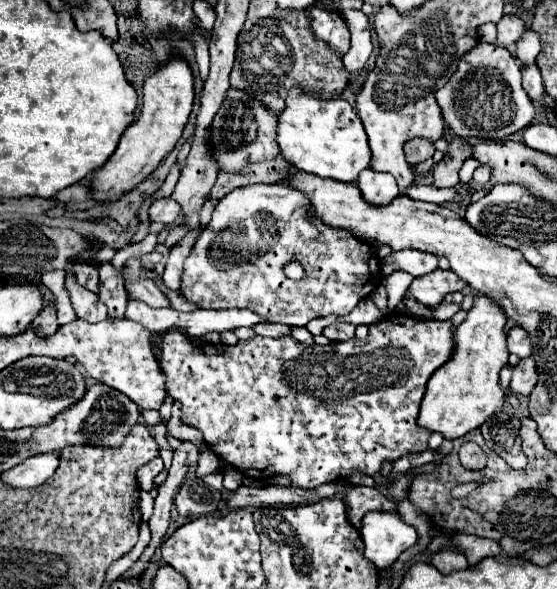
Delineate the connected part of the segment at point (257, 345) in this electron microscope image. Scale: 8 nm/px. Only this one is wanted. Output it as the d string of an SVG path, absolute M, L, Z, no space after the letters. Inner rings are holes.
M392 313L376 323L370 325L370 335L360 341L360 339L350 339L350 341L338 341L338 343L330 343L330 345L302 345L292 337L282 337L282 339L266 339L266 337L254 337L250 341L240 341L234 347L228 345L202 345L202 347L194 347L190 343L190 339L180 333L180 331L170 331L164 335L162 341L162 359L160 359L160 367L166 373L166 387L168 387L168 395L172 399L178 399L182 403L182 415L180 421L184 425L196 427L198 431L202 431L204 441L210 445L212 453L222 457L226 463L234 465L238 471L242 471L246 477L250 479L266 479L266 477L274 477L274 475L290 475L292 483L296 487L304 487L304 489L314 489L322 483L330 483L330 481L338 481L344 479L352 473L364 473L364 475L376 475L380 473L380 465L382 461L396 461L408 453L422 453L426 449L430 431L420 429L416 425L416 417L418 417L418 409L420 409L420 401L424 397L424 389L428 379L432 377L432 373L442 367L454 353L454 327L450 321L434 321L434 319L412 319L406 317L402 313Z

